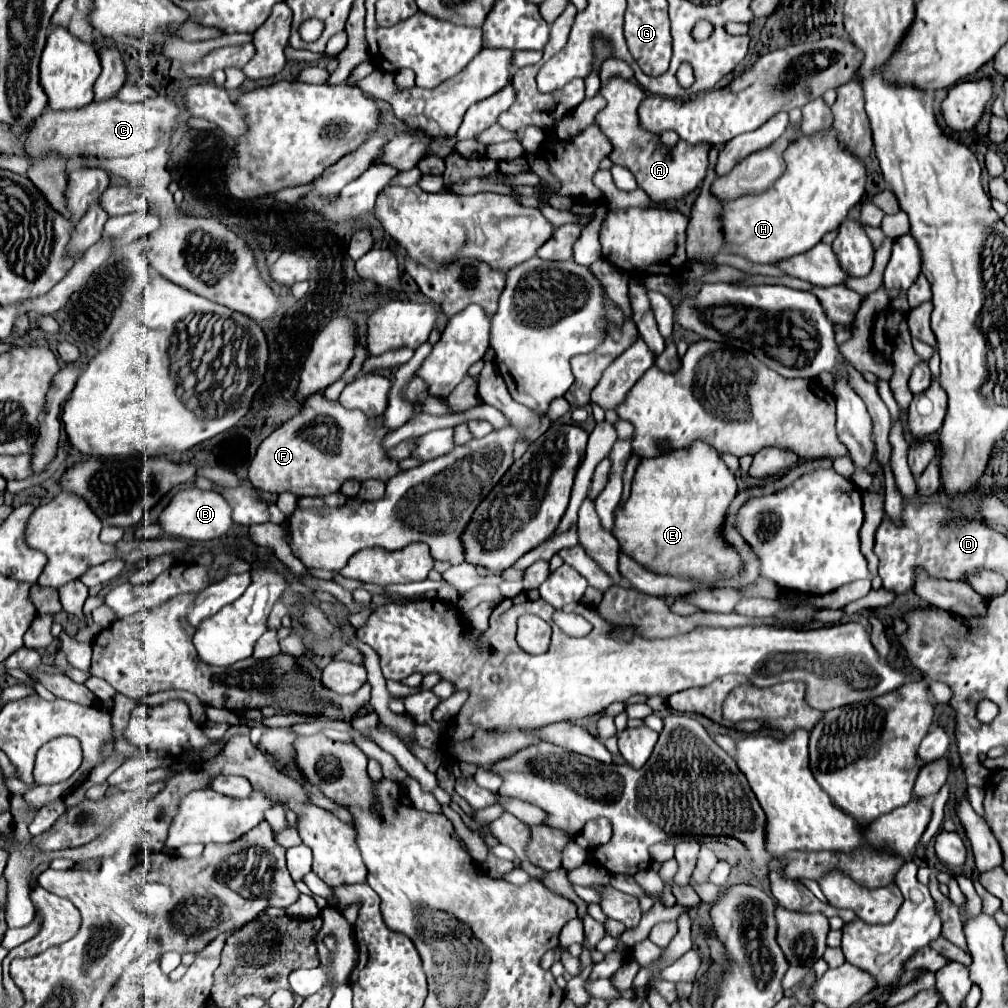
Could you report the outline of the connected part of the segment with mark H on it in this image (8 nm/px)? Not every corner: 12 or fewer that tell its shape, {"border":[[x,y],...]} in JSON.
{"border":[[834,129],[802,135],[766,191],[720,209],[732,255],[806,253],[860,203]]}

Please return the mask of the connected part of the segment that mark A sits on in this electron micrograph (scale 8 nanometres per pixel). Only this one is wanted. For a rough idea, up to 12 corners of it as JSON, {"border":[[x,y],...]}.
{"border":[[616,77],[596,115],[610,161],[628,167],[652,201],[682,199],[702,183],[712,145],[640,129],[646,95]]}

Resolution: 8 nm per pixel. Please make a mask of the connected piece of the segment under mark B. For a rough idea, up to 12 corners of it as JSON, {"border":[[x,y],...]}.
{"border":[[180,489],[160,513],[164,535],[222,537],[232,509],[216,491]]}

